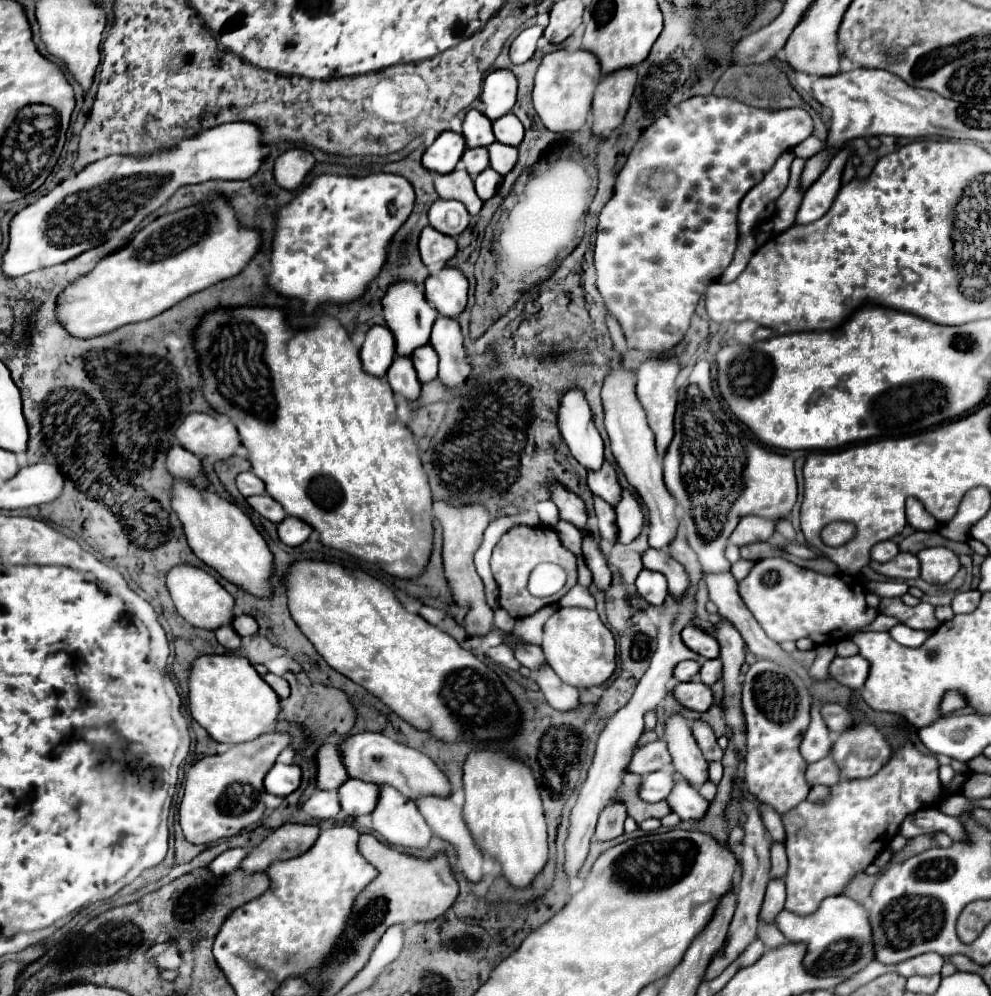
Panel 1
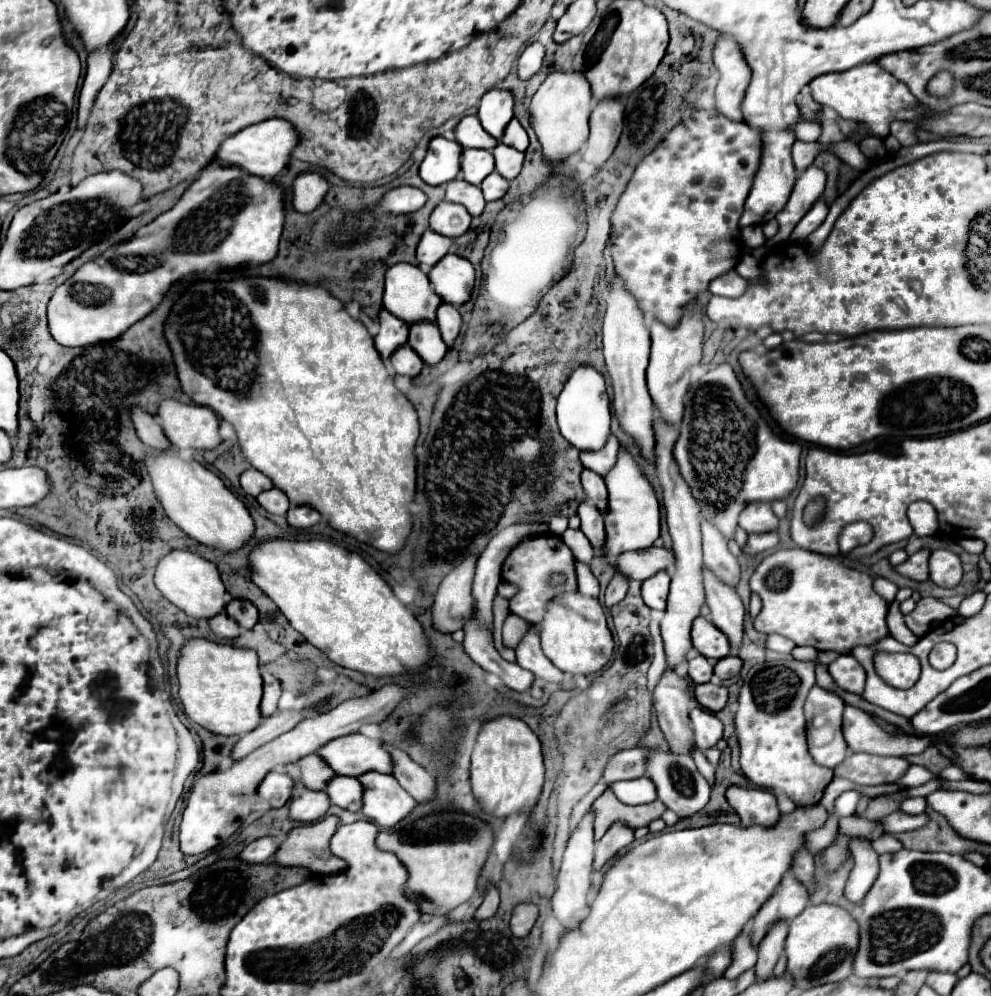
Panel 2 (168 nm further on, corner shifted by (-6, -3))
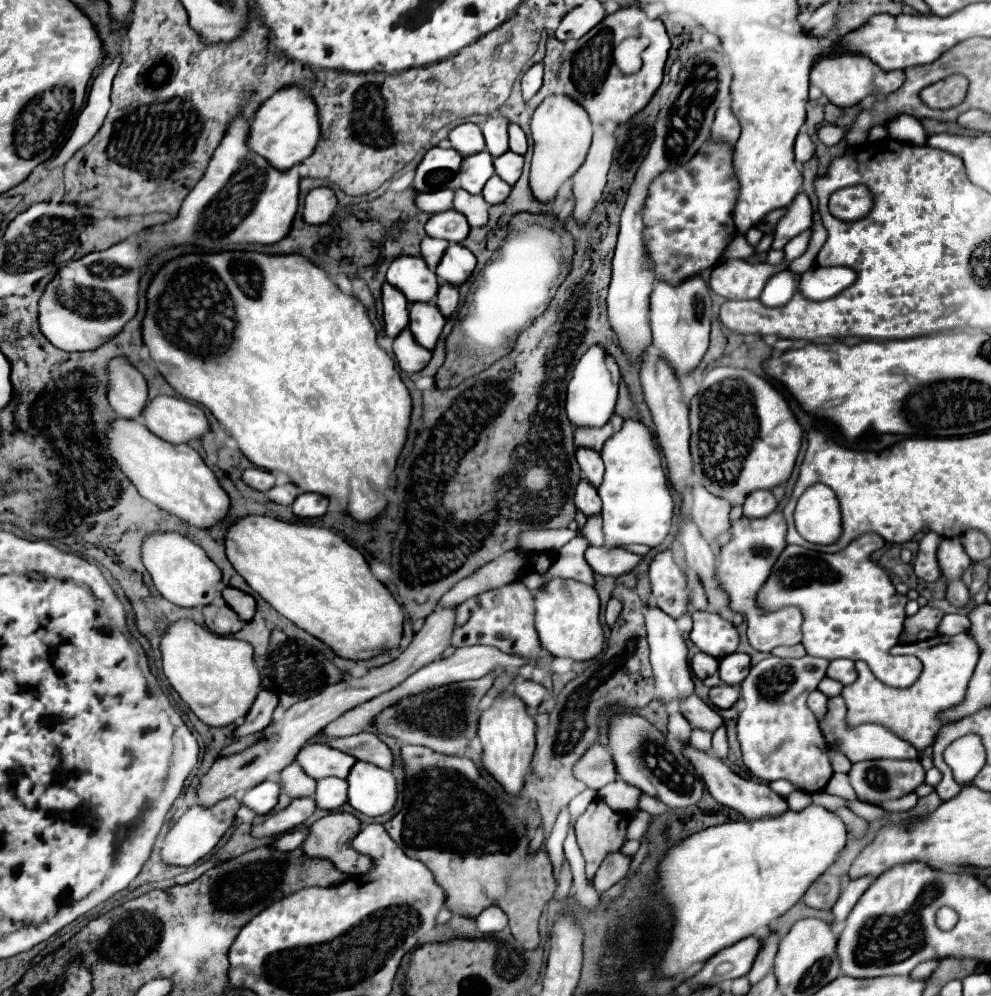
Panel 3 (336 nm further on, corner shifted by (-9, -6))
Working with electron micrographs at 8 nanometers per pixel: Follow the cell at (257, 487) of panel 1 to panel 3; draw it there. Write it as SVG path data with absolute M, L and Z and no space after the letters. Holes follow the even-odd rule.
M252 467L252 469L246 469L246 471L242 473L242 481L244 481L248 487L266 493L268 489L272 489L276 477L274 477L270 471L266 471L266 469Z

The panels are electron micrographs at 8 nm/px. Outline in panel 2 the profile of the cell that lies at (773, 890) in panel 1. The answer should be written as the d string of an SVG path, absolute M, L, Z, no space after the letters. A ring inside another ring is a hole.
M777 922L775 926L771 926L769 934L763 938L759 946L759 960L755 964L757 980L767 980L773 976L773 968L783 952L785 938L787 938L787 922Z

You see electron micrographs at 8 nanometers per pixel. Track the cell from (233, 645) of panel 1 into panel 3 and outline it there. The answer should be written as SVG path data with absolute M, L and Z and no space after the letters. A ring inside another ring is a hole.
M220 599L202 609L206 627L216 635L234 635L244 627L244 621Z

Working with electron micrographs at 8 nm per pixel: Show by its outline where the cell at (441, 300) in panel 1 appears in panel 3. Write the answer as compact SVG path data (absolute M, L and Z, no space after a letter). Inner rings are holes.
M450 245L436 267L436 275L442 283L460 287L472 275L476 267L476 257L462 245Z

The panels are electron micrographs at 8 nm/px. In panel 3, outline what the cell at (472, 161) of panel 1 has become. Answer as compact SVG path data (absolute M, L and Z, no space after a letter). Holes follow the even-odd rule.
M480 151L462 159L462 167L449 188L454 190L462 188L468 193L480 193L492 175L494 175L492 155L488 151Z

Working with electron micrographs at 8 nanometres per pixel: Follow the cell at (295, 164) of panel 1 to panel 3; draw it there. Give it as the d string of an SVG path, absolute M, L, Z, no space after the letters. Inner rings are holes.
M316 187L312 189L304 199L304 211L302 217L310 225L326 223L328 217L332 217L338 201L330 187Z

